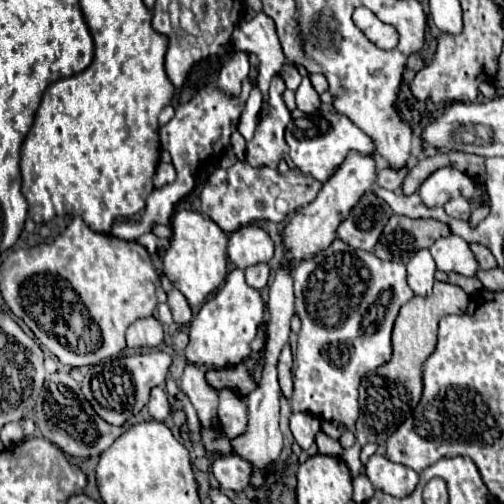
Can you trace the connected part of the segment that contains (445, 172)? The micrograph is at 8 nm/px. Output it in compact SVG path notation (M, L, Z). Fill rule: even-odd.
M439 168L435 170L419 188L419 196L425 206L443 206L453 198L467 198L471 200L485 200L487 192L485 186L477 184L471 176L457 168Z

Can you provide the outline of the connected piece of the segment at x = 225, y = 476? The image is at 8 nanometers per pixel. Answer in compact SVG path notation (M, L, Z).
M235 454L229 458L217 458L211 466L215 480L221 484L221 488L243 492L249 486L249 474L251 466L243 458L237 458Z

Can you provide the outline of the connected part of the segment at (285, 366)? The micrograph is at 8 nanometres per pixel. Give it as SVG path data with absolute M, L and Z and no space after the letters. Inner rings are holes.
M285 344L279 356L278 380L281 392L289 398L293 392L293 379L291 374L291 362L293 362L293 352L291 352L291 344Z

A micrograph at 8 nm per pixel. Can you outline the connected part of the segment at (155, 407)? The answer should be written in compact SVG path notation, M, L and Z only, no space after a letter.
M153 388L147 408L149 408L149 414L155 420L163 422L169 416L169 412L171 412L171 406L169 406L169 400L167 400L167 392L163 388Z

